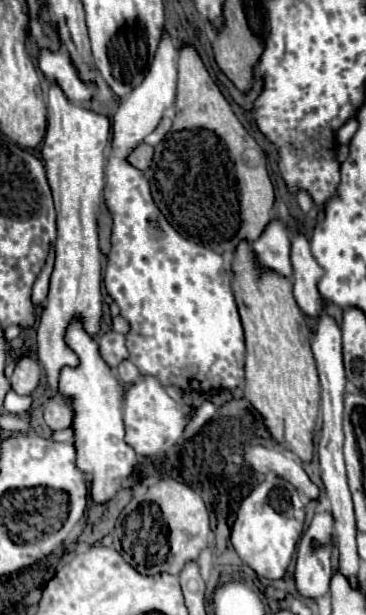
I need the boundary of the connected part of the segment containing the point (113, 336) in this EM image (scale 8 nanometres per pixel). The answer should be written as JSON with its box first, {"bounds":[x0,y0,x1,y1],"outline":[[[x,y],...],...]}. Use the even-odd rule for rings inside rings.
{"bounds":[98,330,128,368],"outline":[[[110,330],[102,336],[98,336],[98,344],[100,344],[100,354],[110,368],[116,368],[122,360],[128,358],[124,334],[118,334],[118,332]]]}

